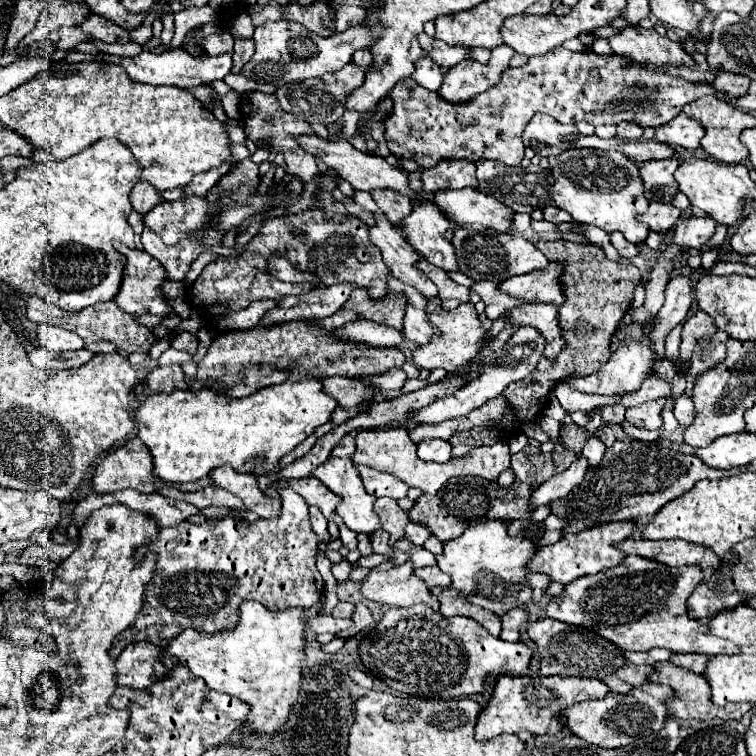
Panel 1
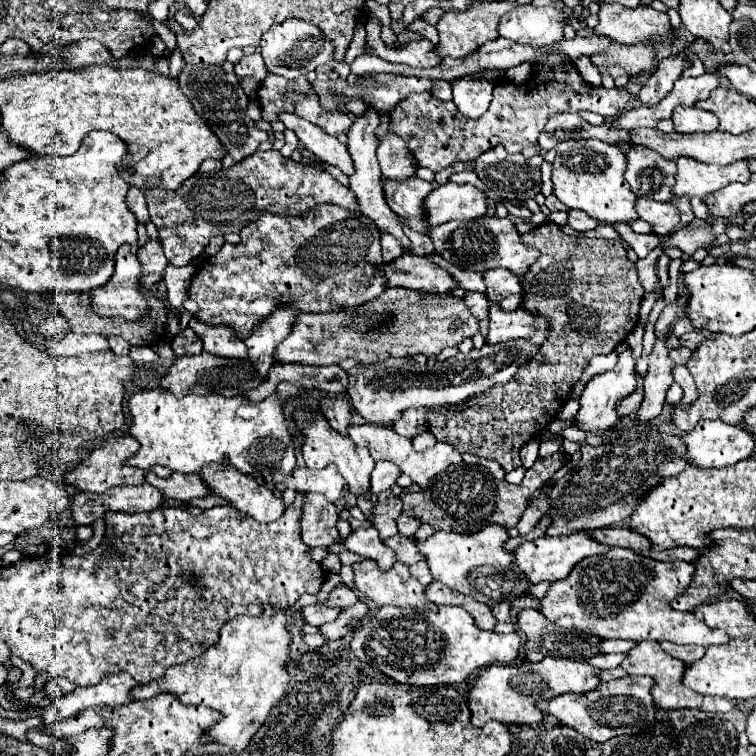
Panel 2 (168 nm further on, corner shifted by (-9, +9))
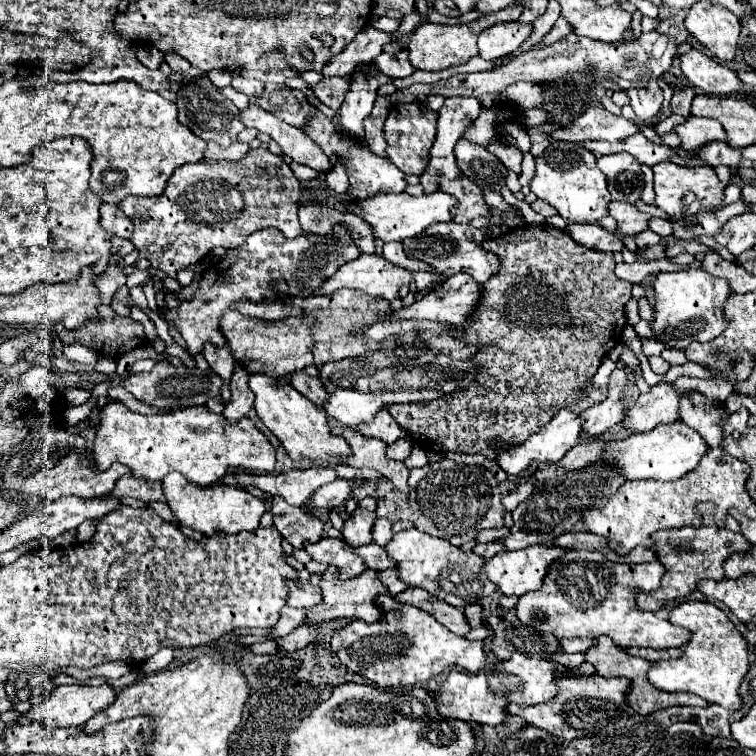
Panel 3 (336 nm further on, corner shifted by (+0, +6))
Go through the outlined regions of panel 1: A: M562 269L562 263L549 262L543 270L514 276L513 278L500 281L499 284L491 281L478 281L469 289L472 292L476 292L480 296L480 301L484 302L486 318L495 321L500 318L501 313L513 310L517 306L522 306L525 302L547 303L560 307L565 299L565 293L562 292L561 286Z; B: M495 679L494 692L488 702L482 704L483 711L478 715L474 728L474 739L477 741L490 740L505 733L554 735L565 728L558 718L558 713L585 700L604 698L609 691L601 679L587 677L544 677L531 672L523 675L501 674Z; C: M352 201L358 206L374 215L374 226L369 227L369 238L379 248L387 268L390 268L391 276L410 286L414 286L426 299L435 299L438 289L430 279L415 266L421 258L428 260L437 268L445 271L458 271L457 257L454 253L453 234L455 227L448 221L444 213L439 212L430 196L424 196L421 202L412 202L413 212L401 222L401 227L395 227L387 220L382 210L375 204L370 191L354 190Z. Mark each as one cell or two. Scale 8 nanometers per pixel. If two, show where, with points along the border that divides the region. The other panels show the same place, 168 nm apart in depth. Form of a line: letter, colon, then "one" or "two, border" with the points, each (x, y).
A: two, border (498, 284), (497, 287), (503, 293), (515, 297), (524, 303)
B: one
C: two, border (401, 227), (400, 230), (403, 237), (422, 257)

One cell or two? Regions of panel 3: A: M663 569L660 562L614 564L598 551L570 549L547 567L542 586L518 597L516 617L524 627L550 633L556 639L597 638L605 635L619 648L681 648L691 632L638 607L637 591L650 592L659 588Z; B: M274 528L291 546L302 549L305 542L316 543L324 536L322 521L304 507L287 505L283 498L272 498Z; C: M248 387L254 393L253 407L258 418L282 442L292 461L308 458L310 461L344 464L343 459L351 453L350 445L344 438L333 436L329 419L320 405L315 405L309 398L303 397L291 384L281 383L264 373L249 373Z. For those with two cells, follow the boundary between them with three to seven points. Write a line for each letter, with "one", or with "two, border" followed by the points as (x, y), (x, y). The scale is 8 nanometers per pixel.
A: one
B: one
C: one

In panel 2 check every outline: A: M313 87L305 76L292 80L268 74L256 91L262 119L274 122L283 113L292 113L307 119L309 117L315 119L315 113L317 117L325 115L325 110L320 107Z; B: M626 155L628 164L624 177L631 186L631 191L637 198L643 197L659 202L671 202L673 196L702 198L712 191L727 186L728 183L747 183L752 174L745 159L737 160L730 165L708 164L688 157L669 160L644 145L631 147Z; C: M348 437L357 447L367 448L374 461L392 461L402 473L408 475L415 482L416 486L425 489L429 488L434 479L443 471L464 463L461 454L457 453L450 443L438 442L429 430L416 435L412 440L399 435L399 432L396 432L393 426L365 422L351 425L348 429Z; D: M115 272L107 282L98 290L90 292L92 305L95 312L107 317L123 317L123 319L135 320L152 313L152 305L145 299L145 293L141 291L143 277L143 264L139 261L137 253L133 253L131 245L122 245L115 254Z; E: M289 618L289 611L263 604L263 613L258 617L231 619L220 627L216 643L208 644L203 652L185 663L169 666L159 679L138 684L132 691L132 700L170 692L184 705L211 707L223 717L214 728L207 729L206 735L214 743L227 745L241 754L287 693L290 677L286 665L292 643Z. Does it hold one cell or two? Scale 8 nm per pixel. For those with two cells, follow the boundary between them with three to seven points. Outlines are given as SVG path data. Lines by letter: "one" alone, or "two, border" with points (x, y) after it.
A: one
B: two, border (676, 160), (676, 173), (673, 185), (674, 195)
C: two, border (412, 440), (411, 444), (417, 450), (429, 448), (438, 442)
D: one
E: one

